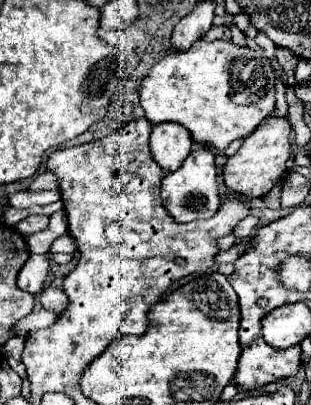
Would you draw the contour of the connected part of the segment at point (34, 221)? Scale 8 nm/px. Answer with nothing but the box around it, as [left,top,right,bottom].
[16,215,48,235]

